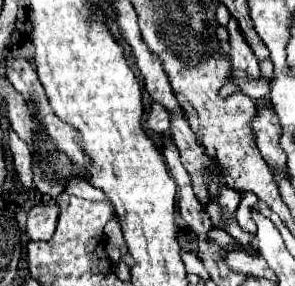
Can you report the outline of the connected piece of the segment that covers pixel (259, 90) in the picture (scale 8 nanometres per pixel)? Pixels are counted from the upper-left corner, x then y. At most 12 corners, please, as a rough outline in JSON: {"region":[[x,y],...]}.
{"region":[[264,77],[254,81],[230,79],[220,89],[220,97],[242,91],[250,99],[268,99],[270,83]]}

